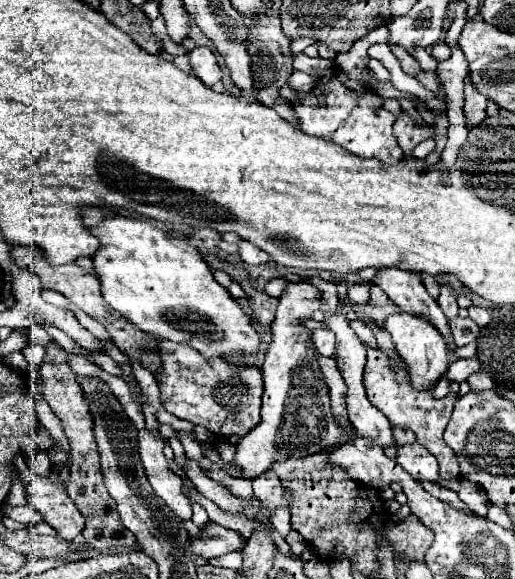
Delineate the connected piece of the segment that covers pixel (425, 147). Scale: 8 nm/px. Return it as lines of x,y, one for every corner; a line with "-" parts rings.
425,139
423,143
419,143
415,149
413,149
413,157
419,157
419,159
425,159
431,151
435,149
435,141
433,139

